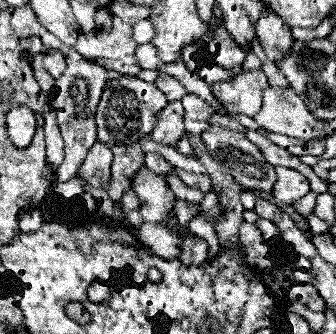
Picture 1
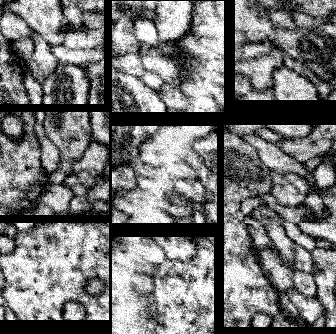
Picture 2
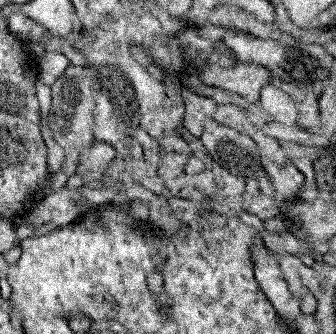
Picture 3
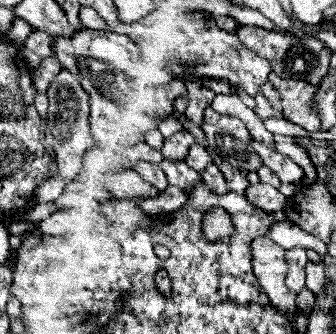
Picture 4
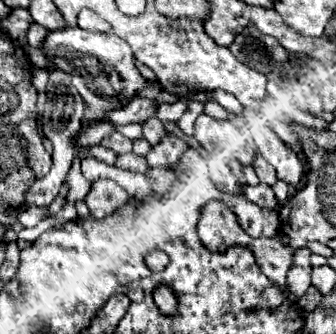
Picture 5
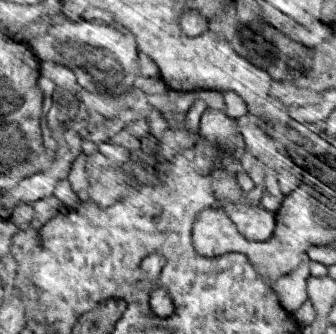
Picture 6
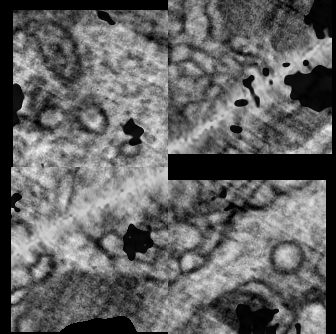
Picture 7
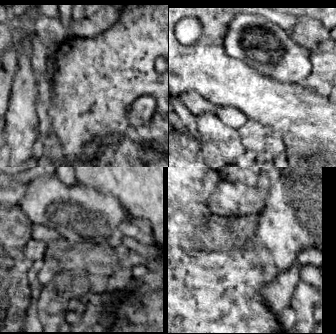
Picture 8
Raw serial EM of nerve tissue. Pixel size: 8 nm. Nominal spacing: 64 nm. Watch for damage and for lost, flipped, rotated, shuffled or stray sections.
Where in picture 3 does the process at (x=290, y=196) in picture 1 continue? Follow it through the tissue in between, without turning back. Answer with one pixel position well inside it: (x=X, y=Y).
(x=286, y=179)

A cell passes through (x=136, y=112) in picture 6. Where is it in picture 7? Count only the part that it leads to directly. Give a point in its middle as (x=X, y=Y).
(x=250, y=136)

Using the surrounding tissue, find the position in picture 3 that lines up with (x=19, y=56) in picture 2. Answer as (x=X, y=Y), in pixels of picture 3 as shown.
(x=30, y=57)

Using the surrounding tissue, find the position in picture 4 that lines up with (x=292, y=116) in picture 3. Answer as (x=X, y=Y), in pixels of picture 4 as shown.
(x=287, y=113)

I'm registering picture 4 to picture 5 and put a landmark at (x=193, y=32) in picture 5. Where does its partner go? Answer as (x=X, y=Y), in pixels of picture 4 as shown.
(x=206, y=19)

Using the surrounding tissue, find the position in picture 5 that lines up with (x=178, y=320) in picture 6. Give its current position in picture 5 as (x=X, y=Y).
(x=182, y=320)

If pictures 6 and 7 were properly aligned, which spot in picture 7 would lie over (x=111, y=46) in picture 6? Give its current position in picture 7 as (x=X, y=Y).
(x=303, y=147)

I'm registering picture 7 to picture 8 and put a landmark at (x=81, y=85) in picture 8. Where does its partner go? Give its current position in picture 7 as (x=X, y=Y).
(x=135, y=65)

